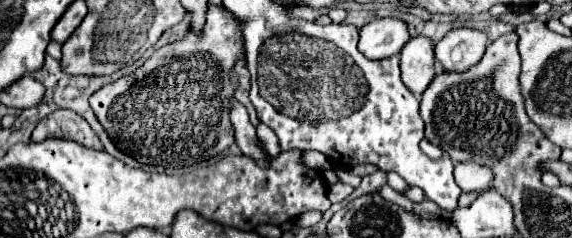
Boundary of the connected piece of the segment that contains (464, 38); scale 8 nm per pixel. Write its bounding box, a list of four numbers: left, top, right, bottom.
[434,29,486,73]

